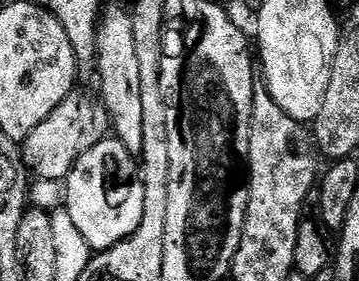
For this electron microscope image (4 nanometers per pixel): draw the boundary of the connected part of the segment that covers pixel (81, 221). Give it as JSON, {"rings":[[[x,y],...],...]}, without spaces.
{"rings":[[[108,137],[100,145],[88,149],[80,161],[72,169],[72,173],[64,180],[64,210],[72,217],[76,229],[84,233],[91,248],[95,252],[104,251],[108,247],[114,247],[120,241],[124,241],[140,225],[140,217],[144,217],[144,185],[140,174],[139,160],[119,139]]]}

